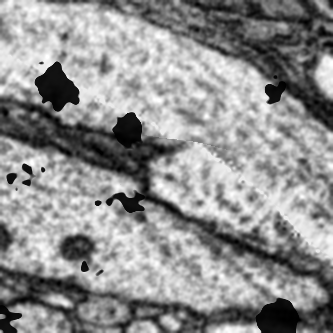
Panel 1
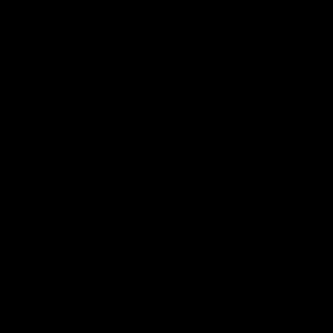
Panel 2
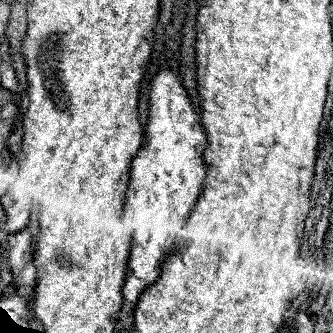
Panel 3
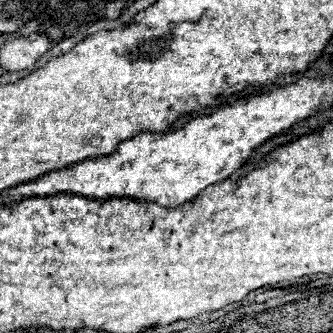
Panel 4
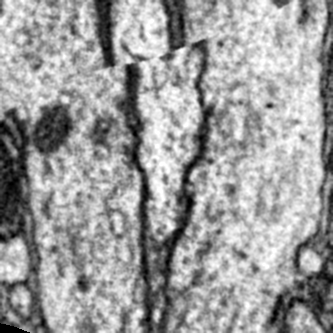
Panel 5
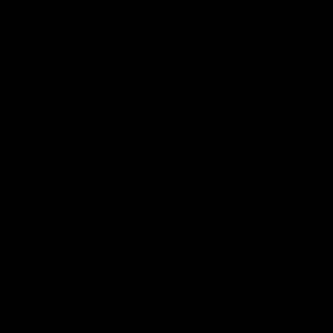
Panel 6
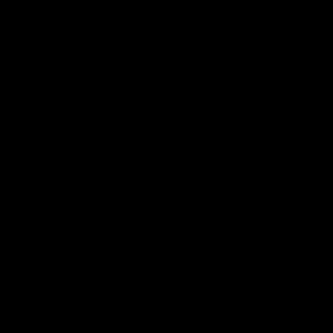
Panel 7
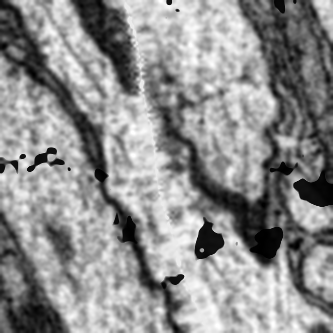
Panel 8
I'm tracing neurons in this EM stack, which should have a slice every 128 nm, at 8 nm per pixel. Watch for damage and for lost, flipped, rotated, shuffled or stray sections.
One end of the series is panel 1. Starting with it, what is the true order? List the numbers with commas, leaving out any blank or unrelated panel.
1, 3, 4, 5, 8

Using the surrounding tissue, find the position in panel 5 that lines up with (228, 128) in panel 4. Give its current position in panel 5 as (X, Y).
(159, 72)

